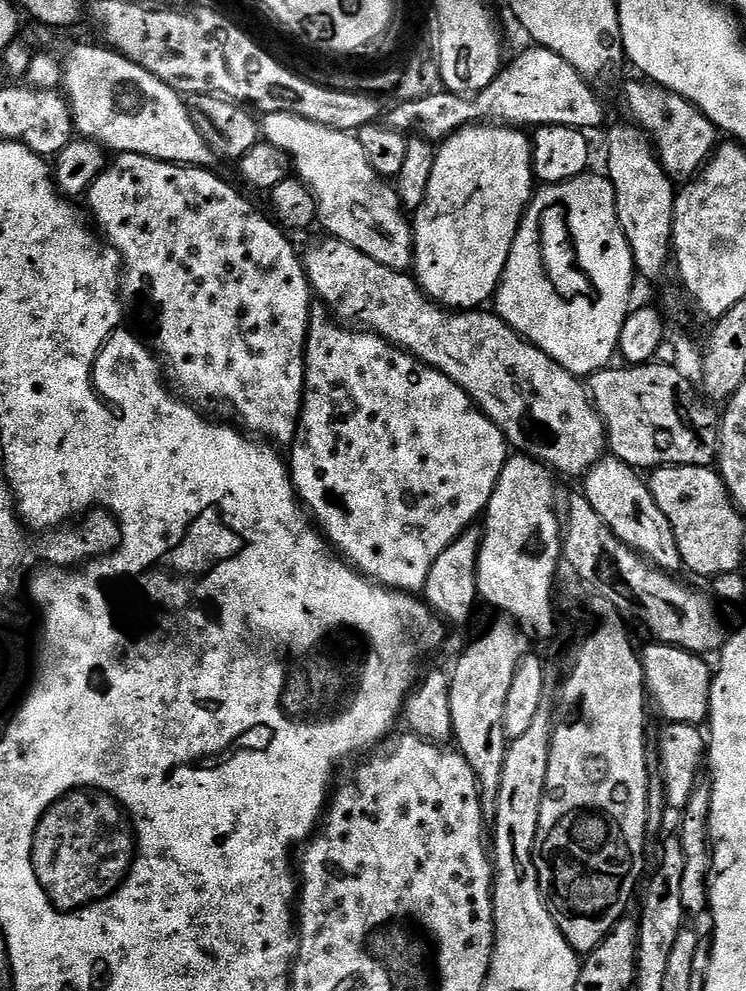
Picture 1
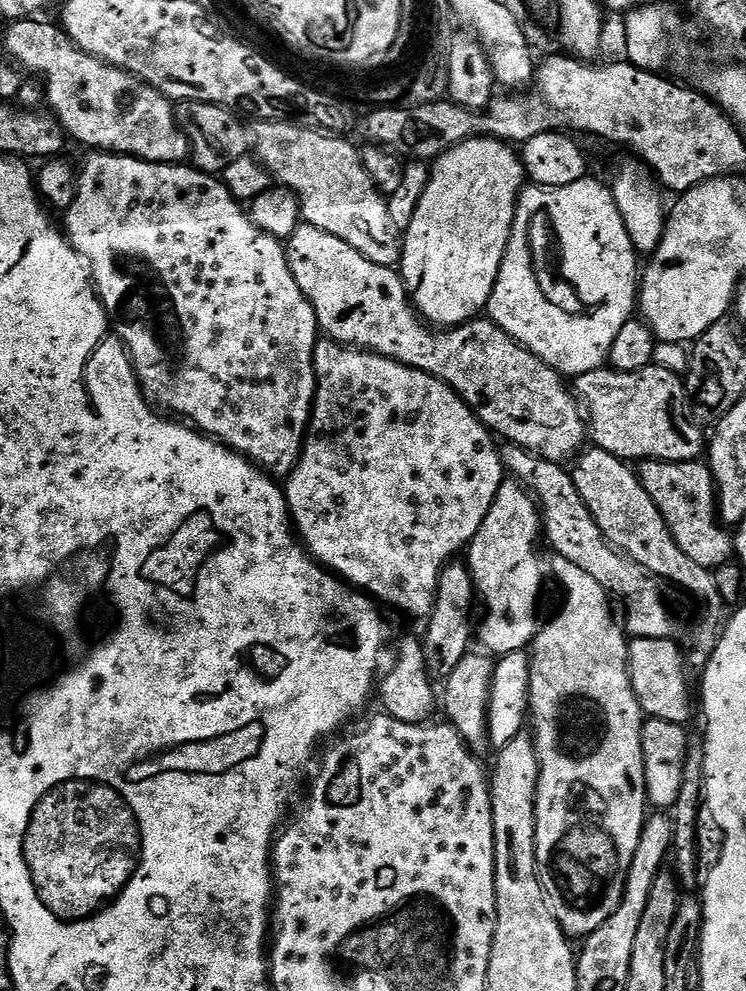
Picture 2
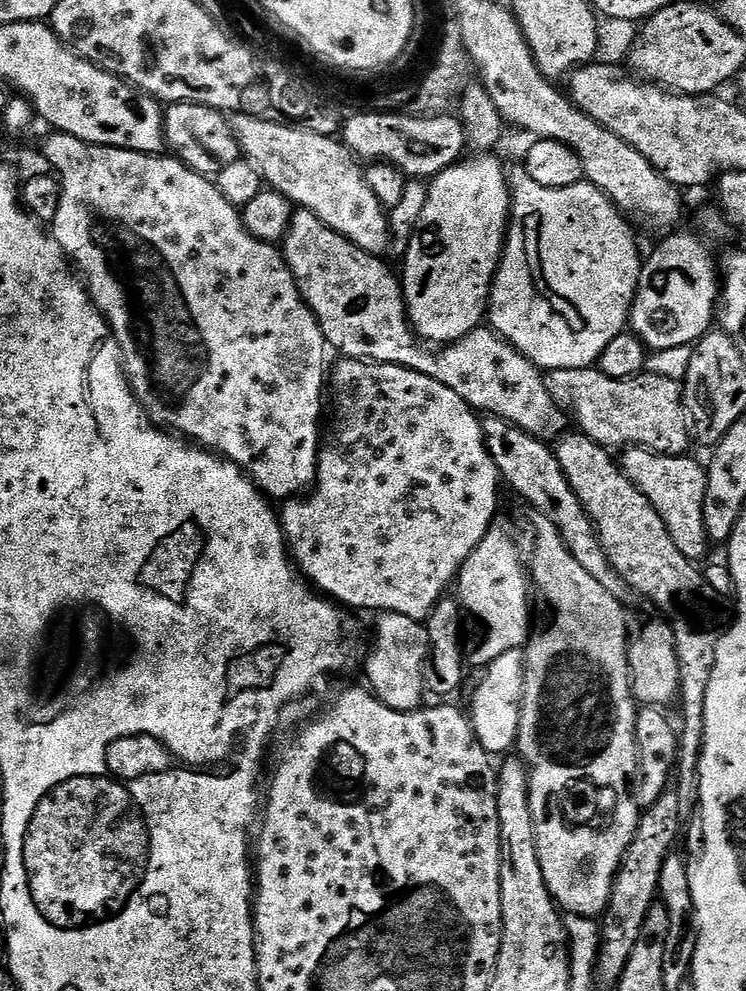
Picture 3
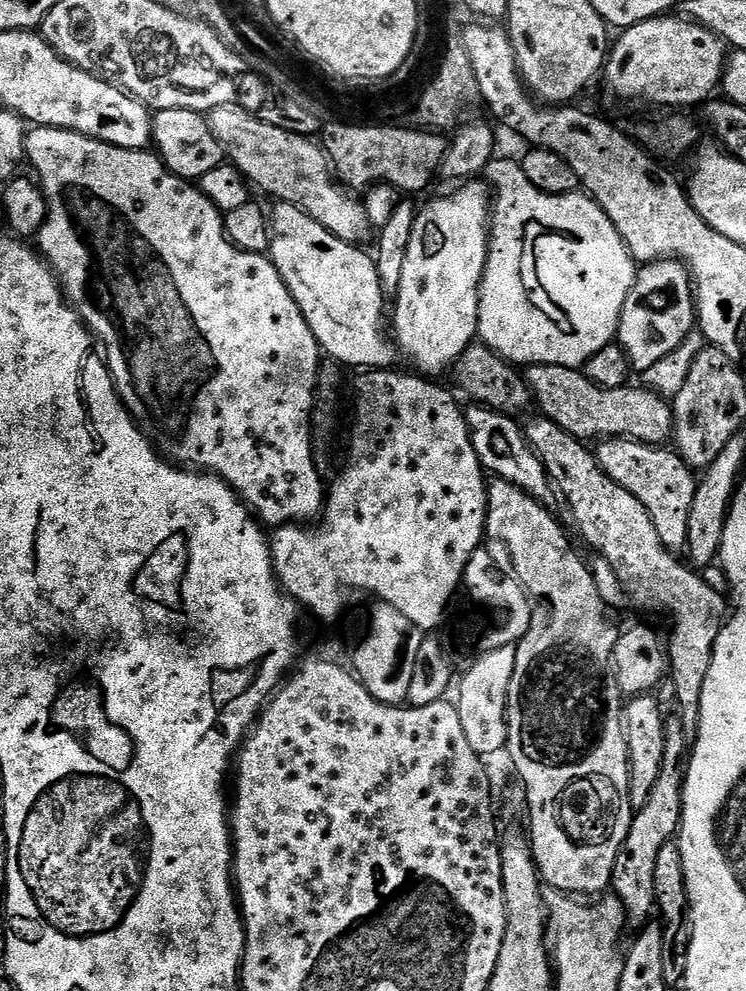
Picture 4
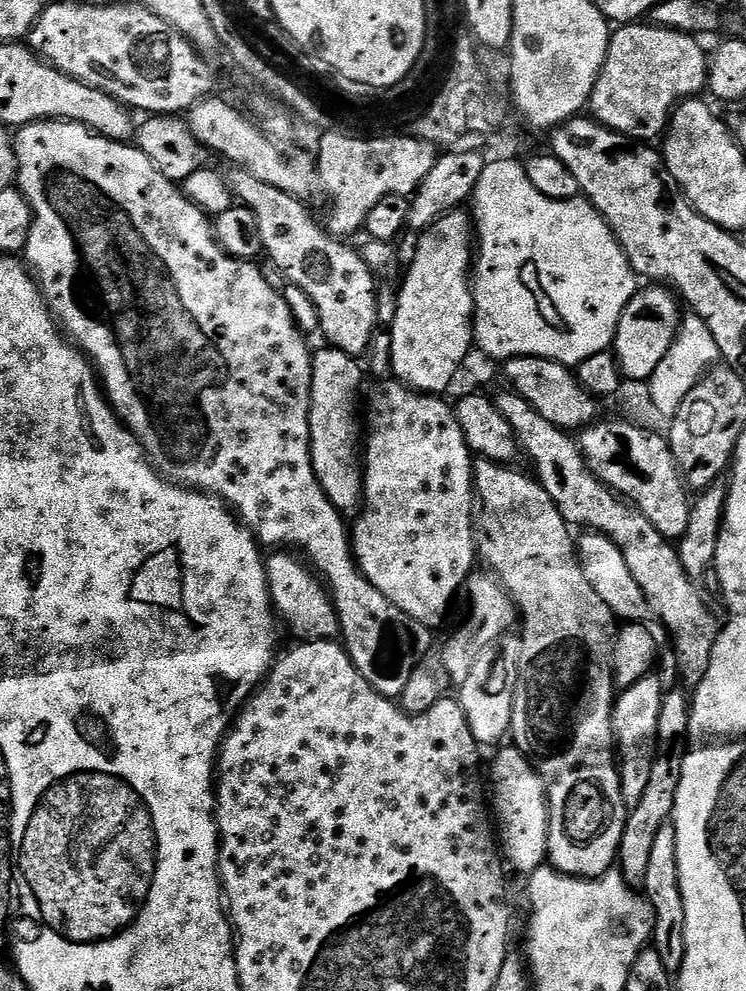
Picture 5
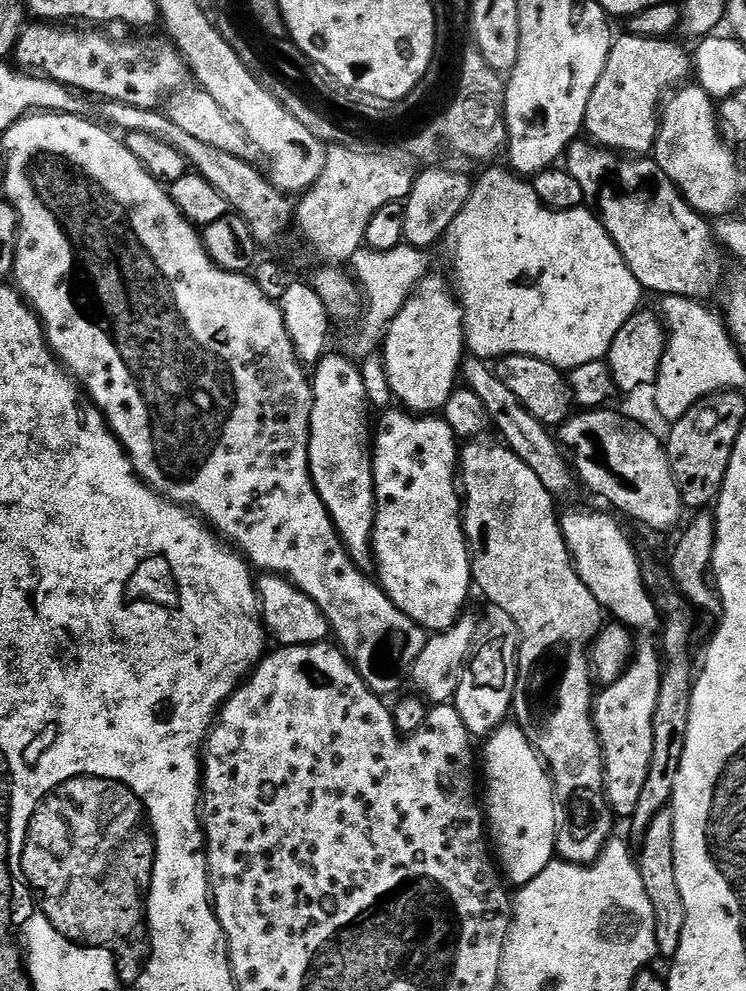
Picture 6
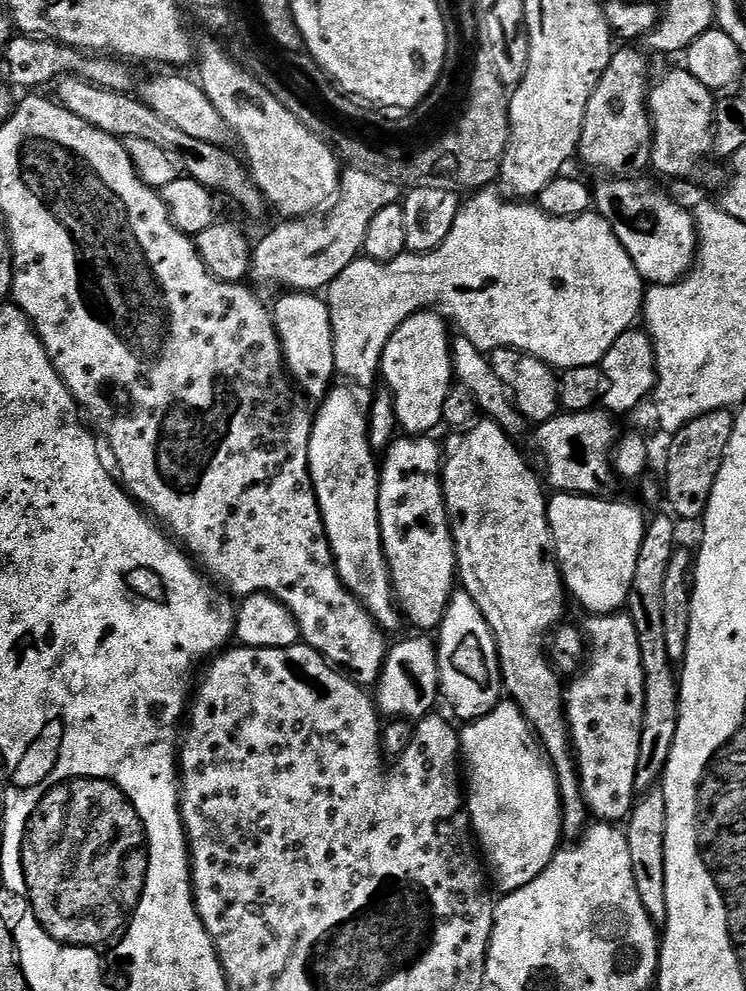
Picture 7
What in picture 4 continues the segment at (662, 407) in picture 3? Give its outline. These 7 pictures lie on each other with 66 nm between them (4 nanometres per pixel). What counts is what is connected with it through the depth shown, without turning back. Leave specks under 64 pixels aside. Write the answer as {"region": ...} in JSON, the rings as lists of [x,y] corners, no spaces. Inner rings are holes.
{"region":[[[553,364],[531,365],[527,369],[526,379],[531,399],[540,407],[537,409],[579,440],[587,441],[588,436],[600,436],[599,438],[627,438],[640,440],[643,444],[664,446],[673,439],[673,405],[647,386],[603,388],[589,376],[585,376],[581,369]]]}

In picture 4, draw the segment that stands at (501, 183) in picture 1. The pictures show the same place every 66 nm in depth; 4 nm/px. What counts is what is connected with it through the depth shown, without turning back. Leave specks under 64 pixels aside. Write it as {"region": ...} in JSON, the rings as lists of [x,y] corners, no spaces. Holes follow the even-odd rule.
{"region":[[[473,178],[461,183],[449,196],[442,196],[438,200],[432,200],[423,209],[416,213],[414,230],[410,234],[410,246],[406,250],[406,262],[402,262],[402,278],[394,297],[396,303],[396,332],[394,328],[394,340],[399,351],[404,352],[416,363],[415,371],[420,374],[432,374],[428,372],[440,372],[443,368],[451,369],[460,356],[477,339],[480,327],[478,326],[478,314],[480,313],[480,283],[484,277],[484,267],[488,257],[488,237],[490,235],[490,188],[487,183]]]}

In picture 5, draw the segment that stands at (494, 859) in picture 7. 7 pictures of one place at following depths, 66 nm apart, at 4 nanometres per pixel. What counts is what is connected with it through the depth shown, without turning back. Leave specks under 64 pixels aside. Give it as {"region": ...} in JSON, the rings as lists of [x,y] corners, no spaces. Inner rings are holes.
{"region":[[[507,747],[499,749],[501,752],[497,754],[496,765],[492,768],[490,792],[496,795],[494,820],[507,863],[511,867],[513,864],[523,874],[531,874],[545,863],[548,855],[548,794],[532,763],[516,747]]]}

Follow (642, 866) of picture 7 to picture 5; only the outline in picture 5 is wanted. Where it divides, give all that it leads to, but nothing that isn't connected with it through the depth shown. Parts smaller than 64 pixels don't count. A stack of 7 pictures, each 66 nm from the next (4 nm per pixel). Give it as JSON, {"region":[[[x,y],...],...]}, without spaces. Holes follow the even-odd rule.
{"region":[[[669,822],[658,830],[654,838],[654,846],[650,853],[650,867],[646,870],[646,882],[642,885],[646,899],[652,905],[654,927],[651,943],[656,949],[658,958],[662,958],[662,966],[666,966],[669,974],[679,973],[682,962],[686,958],[686,910],[682,902],[682,890],[678,882],[678,838],[676,826]]]}

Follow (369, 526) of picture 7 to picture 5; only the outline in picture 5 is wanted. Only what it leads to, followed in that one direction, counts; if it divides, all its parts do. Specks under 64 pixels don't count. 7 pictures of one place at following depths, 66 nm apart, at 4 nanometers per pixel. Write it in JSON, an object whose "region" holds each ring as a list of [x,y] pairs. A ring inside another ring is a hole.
{"region":[[[331,346],[323,347],[313,353],[311,366],[311,464],[315,477],[332,504],[341,513],[349,514],[361,505],[363,499],[356,402],[364,370],[355,357]]]}

